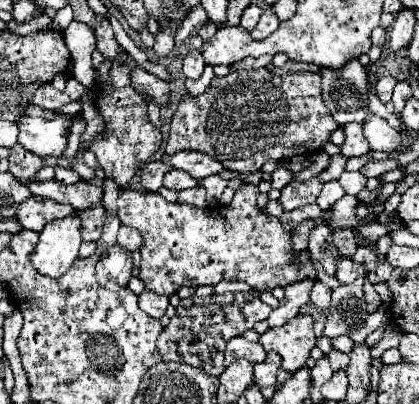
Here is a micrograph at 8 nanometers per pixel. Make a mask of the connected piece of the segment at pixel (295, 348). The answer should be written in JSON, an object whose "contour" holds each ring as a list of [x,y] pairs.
{"contour":[[[299,314],[281,328],[269,328],[259,338],[267,352],[277,352],[283,358],[281,368],[289,374],[295,374],[299,368],[305,366],[315,340],[317,338],[313,334],[313,318],[305,314]]]}

